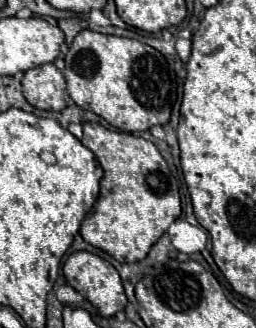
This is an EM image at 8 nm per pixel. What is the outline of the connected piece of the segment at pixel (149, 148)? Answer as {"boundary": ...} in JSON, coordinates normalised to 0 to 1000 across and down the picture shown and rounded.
{"boundary":[[[324,375],[316,436],[371,466],[410,527],[387,607],[316,686],[316,723],[473,802],[566,790],[652,692],[707,655],[691,552],[652,491],[590,430],[418,393],[395,375]]]}

